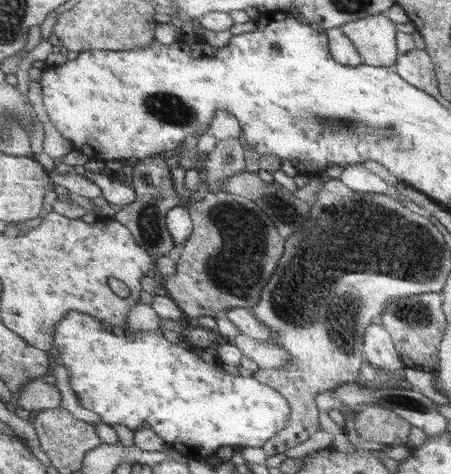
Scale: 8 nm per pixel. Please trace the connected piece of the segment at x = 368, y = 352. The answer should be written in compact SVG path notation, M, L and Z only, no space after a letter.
M379 320L368 326L364 340L364 352L366 362L373 367L381 368L387 373L405 368L397 352L397 344L391 333Z

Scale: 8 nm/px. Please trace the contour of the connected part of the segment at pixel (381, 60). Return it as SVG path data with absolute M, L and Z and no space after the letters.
M386 14L349 22L342 29L357 46L365 64L387 67L397 64L401 55L398 52L399 30Z

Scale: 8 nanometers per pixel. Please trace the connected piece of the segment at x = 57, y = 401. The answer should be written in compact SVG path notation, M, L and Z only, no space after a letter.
M41 379L29 381L19 396L19 406L29 413L32 410L45 411L59 407L61 404L61 392L55 385L48 384Z

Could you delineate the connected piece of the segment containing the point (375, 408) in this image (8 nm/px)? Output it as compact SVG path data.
M368 404L353 415L354 428L361 440L386 446L406 445L411 424L397 412L379 404Z

